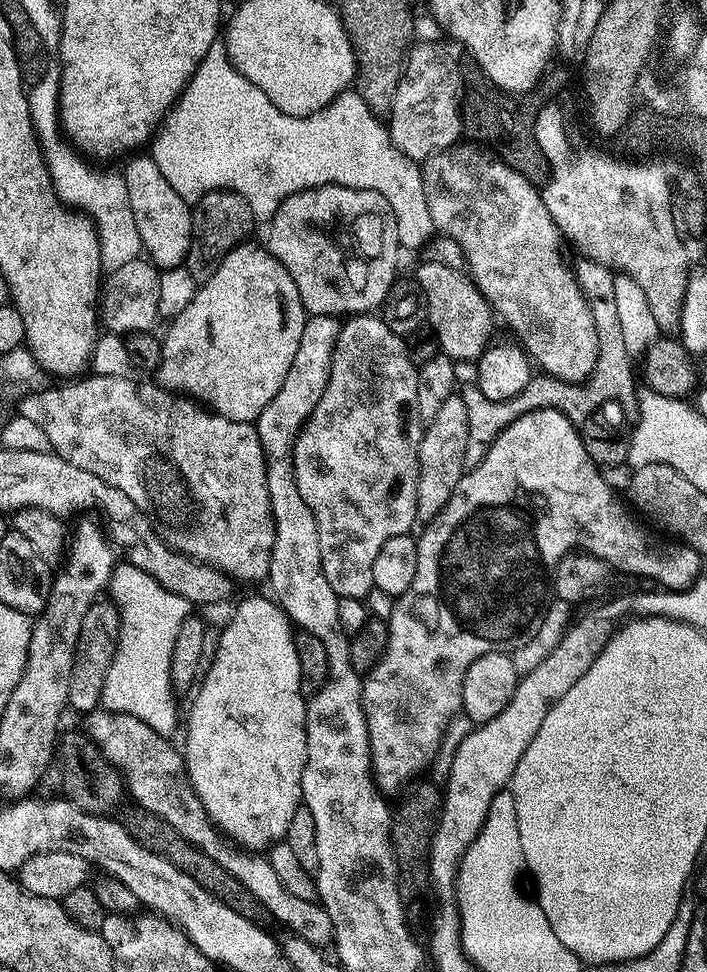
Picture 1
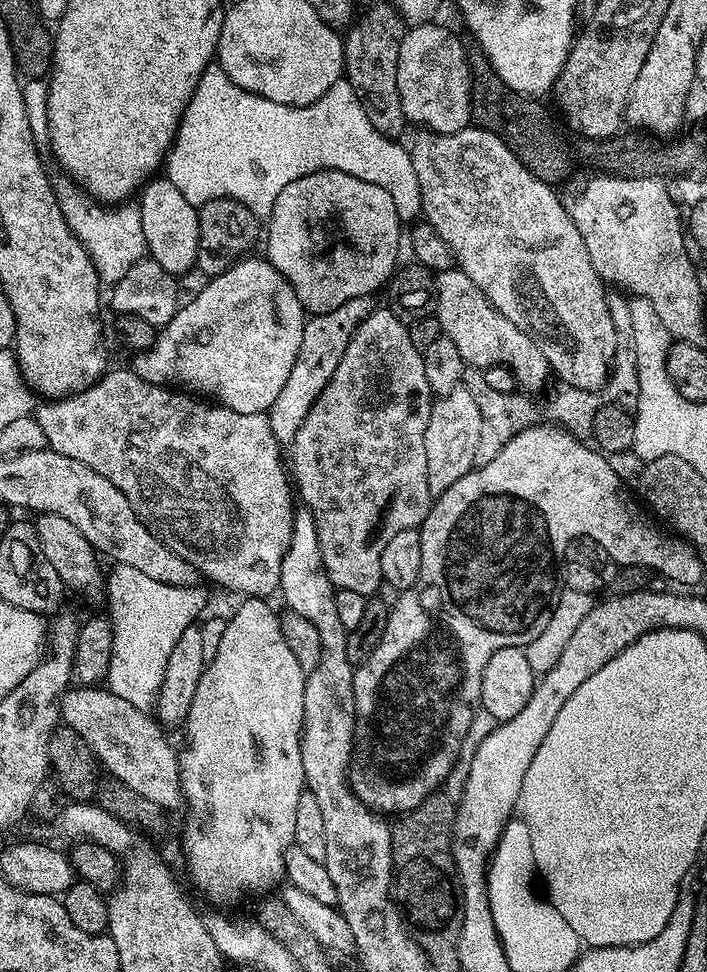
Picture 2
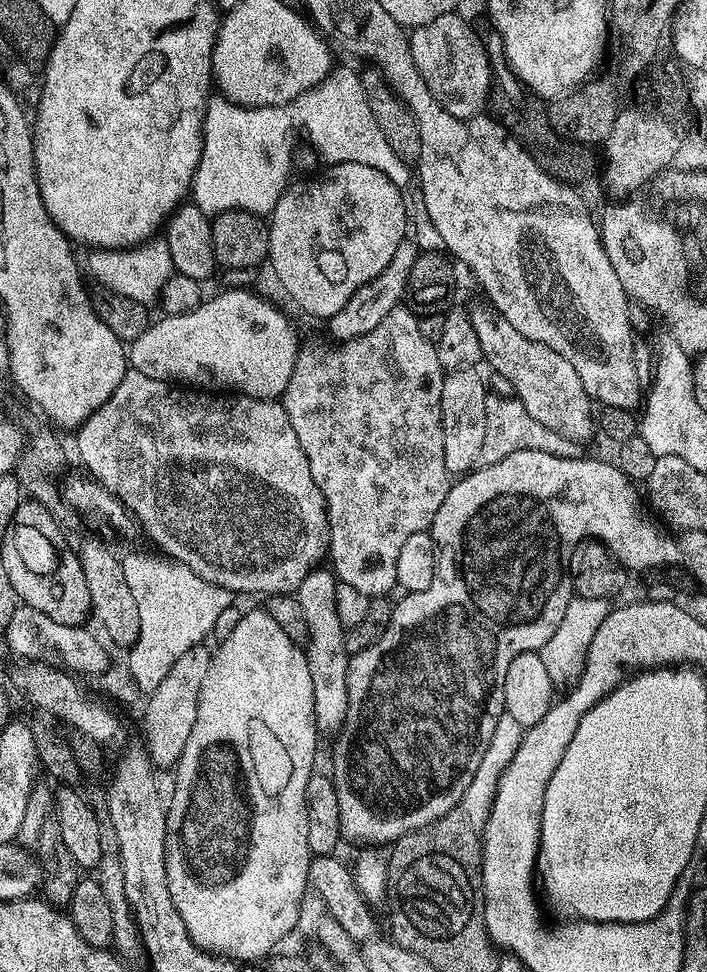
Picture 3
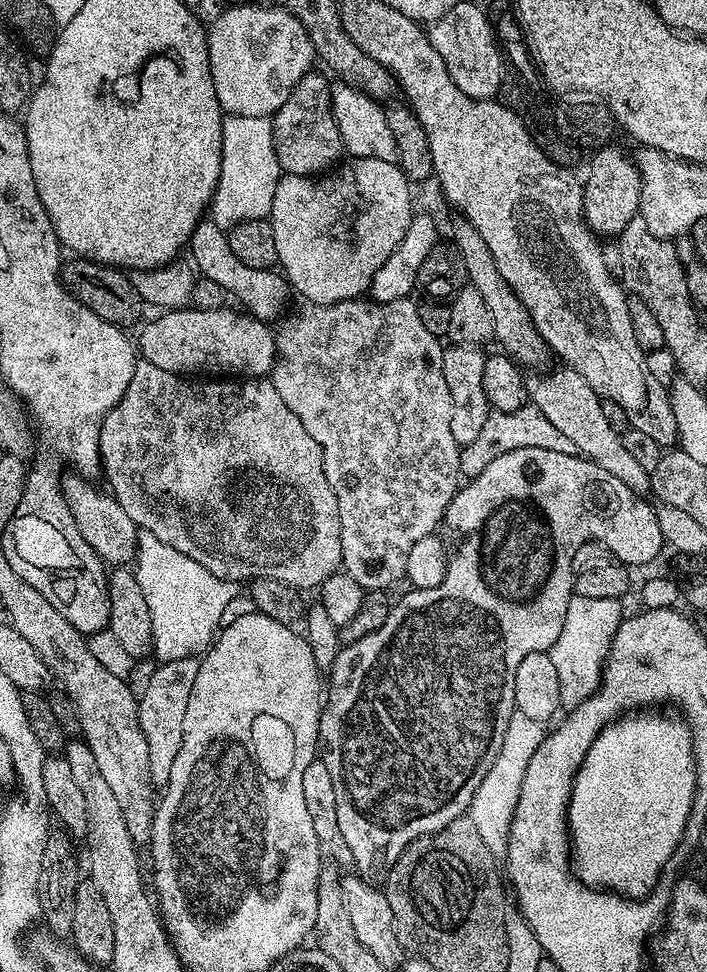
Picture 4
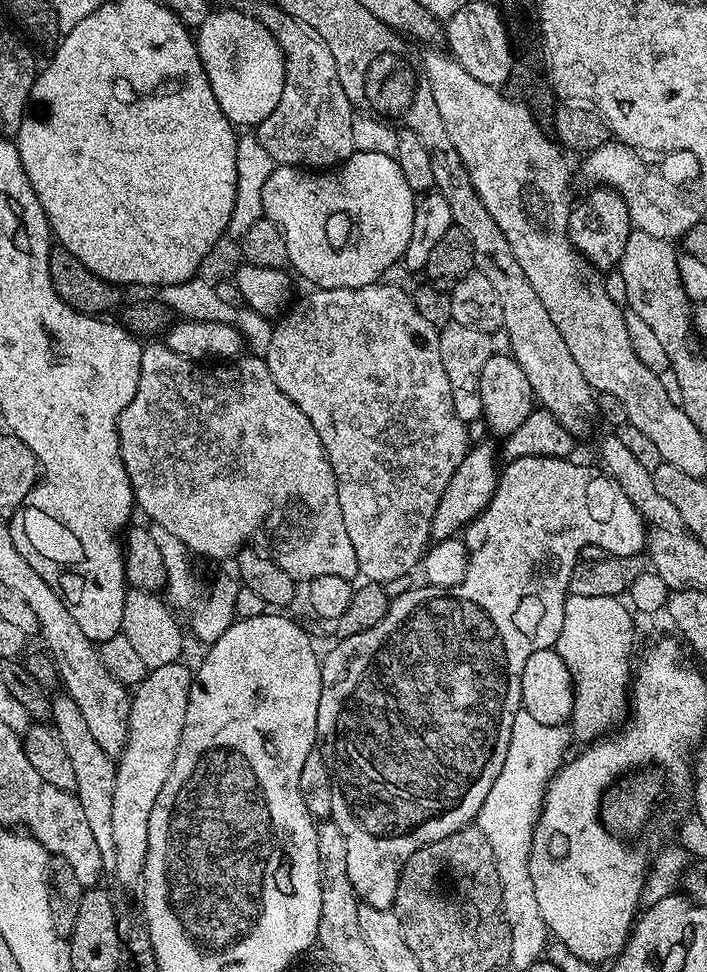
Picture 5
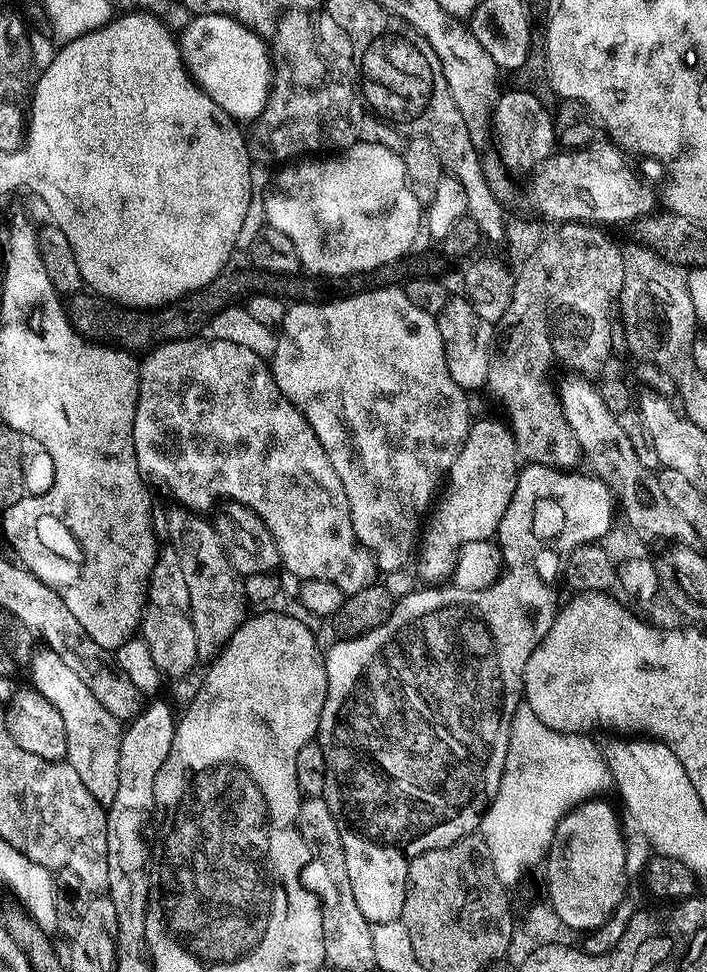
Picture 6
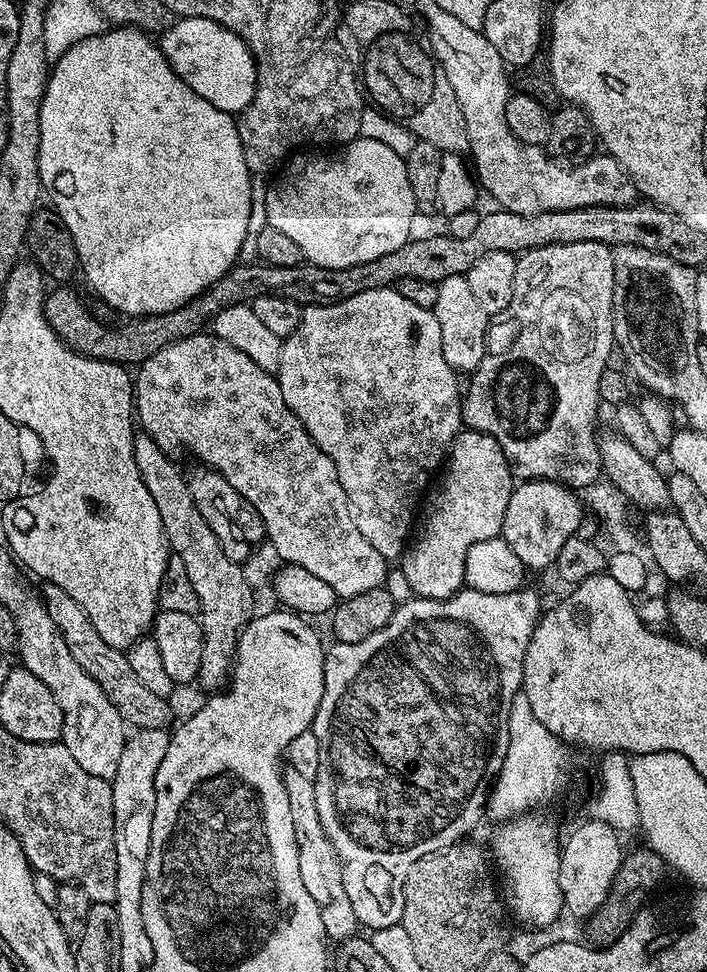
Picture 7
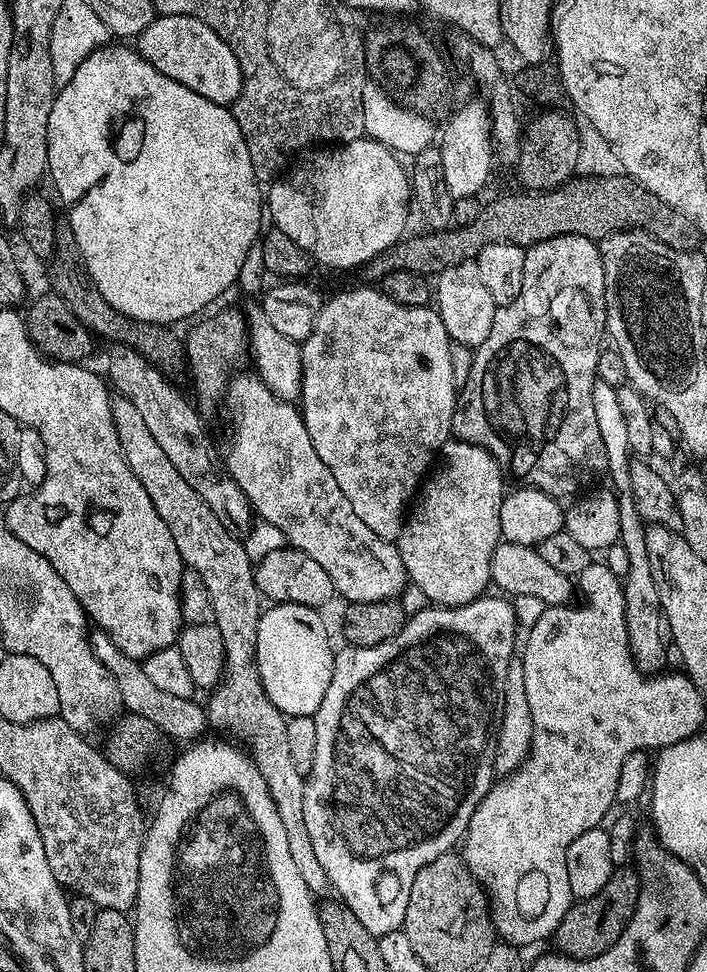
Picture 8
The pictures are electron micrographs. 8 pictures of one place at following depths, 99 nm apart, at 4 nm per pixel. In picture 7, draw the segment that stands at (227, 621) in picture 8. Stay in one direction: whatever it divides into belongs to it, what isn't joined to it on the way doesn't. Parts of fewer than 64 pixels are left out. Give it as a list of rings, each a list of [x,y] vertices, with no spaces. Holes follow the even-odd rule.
[[[137,434],[134,438],[134,462],[138,466],[138,474],[142,474],[142,482],[146,482],[146,490],[150,490],[150,498],[154,498],[154,503],[158,506],[158,514],[162,514],[162,526],[164,534],[168,538],[168,547],[185,562],[190,583],[198,594],[198,602],[200,603],[198,619],[204,635],[202,666],[200,667],[198,684],[205,688],[205,693],[212,694],[223,689],[229,683],[240,636],[244,633],[244,627],[248,625],[248,621],[254,616],[254,611],[252,612],[254,589],[246,582],[246,578],[242,578],[241,565],[225,554],[214,530],[210,530],[210,526],[206,526],[206,518],[202,518],[198,506],[194,506],[194,498],[188,489],[185,473],[180,473],[172,465],[172,460],[173,457],[169,453],[163,452],[147,434]],[[290,766],[284,768],[284,785],[290,798],[290,818],[294,818],[294,834],[298,842],[298,870],[302,874],[302,882],[306,890],[310,890],[310,898],[318,902],[318,910],[322,914],[322,926],[325,937],[329,941],[349,940],[357,935],[358,925],[354,906],[346,895],[346,882],[342,882],[342,866],[326,830],[322,826],[322,818],[318,814],[316,786],[313,780],[298,774]]]

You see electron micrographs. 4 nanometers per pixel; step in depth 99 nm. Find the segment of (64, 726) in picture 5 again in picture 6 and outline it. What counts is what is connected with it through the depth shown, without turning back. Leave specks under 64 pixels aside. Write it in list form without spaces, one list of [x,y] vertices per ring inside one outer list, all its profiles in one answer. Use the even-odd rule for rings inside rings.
[[[47,646],[33,651],[30,671],[32,671],[31,687],[62,714],[62,726],[66,726],[66,742],[68,754],[66,762],[78,770],[78,778],[86,787],[92,789],[96,799],[101,802],[111,802],[116,793],[118,782],[118,758],[120,757],[120,737],[122,735],[121,721],[102,706],[94,698],[89,687],[78,678],[77,674],[62,662],[58,653]]]

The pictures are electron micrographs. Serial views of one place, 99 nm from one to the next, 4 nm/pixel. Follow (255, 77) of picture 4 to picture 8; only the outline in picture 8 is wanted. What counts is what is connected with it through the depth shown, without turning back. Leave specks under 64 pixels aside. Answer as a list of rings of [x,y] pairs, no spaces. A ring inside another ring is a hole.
[[[157,15],[156,20],[135,37],[134,47],[154,70],[166,74],[166,78],[186,86],[194,94],[202,94],[202,98],[210,102],[230,106],[242,90],[242,70],[234,50],[198,18]]]

